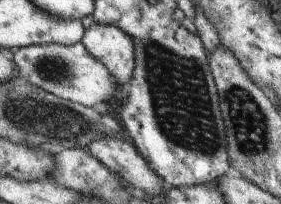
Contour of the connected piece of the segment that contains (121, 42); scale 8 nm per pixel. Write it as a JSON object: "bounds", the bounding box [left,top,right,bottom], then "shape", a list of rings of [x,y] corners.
{"bounds":[79,23,134,97],"shape":[[[94,23],[85,29],[79,42],[118,80],[118,90],[123,90],[119,96],[123,97],[134,68],[134,40],[115,25]]]}

